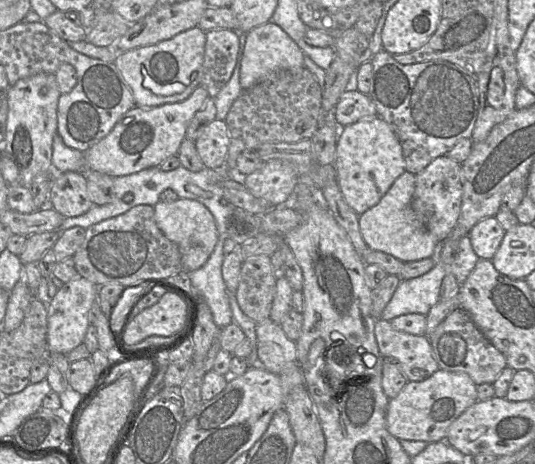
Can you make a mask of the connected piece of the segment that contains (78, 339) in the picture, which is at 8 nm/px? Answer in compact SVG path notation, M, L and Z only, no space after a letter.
M77 276L64 283L47 306L48 351L68 354L83 343L89 323L89 311L97 298L98 287L87 279Z

